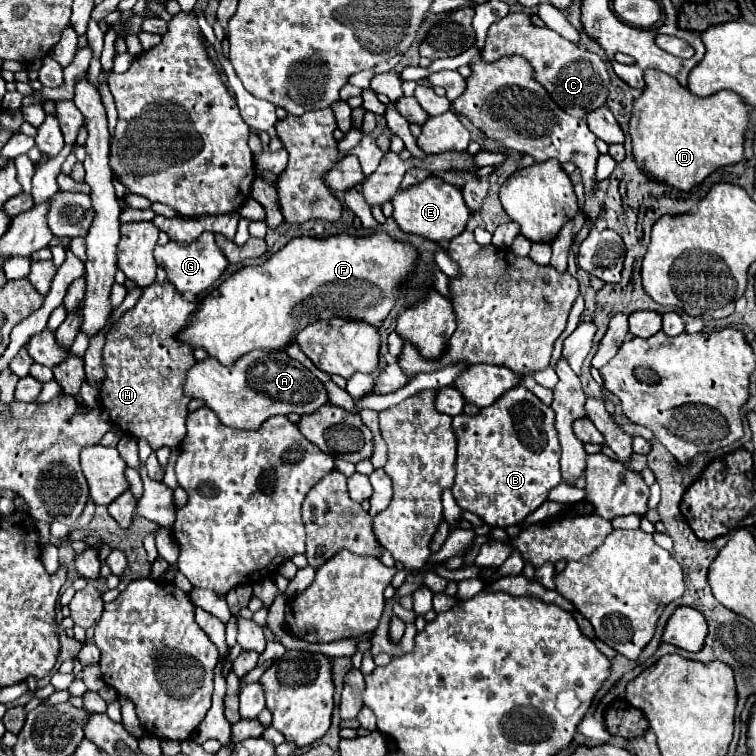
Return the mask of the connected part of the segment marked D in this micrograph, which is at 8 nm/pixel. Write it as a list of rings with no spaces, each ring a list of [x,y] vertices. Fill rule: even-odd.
[[[647,69],[643,93],[633,101],[629,119],[635,163],[649,177],[675,189],[689,191],[715,169],[743,159],[747,117],[749,105],[733,91],[697,97],[681,87],[675,77]]]

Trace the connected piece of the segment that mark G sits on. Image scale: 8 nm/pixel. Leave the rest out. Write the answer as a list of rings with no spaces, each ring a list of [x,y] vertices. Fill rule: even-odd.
[[[203,233],[197,241],[193,241],[189,245],[179,245],[179,243],[173,243],[173,241],[169,241],[167,245],[157,245],[155,247],[155,261],[159,261],[159,265],[167,273],[167,279],[183,295],[203,293],[207,287],[211,287],[219,279],[219,275],[229,265],[227,259],[223,257],[223,253],[219,251],[219,247],[215,245],[213,233]]]

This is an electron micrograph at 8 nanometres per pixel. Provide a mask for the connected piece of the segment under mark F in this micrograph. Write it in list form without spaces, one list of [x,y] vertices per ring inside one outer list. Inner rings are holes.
[[[341,233],[329,239],[313,239],[305,235],[295,237],[283,249],[273,253],[265,263],[235,271],[227,281],[219,285],[219,289],[207,295],[197,305],[197,311],[189,317],[187,327],[179,331],[179,339],[191,345],[193,349],[205,349],[223,365],[233,365],[241,355],[253,349],[285,349],[293,343],[295,335],[303,327],[321,319],[359,319],[379,327],[381,321],[389,315],[397,295],[395,289],[401,283],[401,279],[411,271],[415,257],[417,253],[413,245],[395,241],[387,233],[373,233],[369,237]]]

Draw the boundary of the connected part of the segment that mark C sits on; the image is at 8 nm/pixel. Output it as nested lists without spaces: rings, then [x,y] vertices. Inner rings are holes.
[[[509,13],[501,21],[495,21],[485,39],[481,57],[485,61],[501,59],[503,55],[521,55],[535,69],[537,81],[549,91],[553,101],[561,105],[573,117],[585,117],[589,111],[605,105],[609,73],[603,59],[591,51],[577,47],[575,43],[563,39],[549,27],[535,27],[525,13]]]

